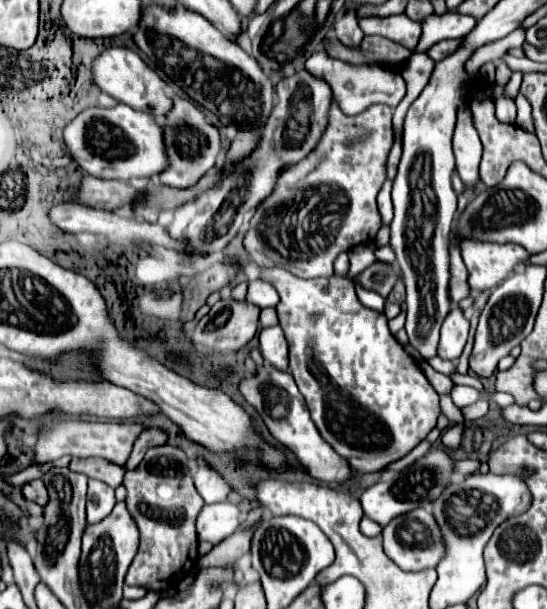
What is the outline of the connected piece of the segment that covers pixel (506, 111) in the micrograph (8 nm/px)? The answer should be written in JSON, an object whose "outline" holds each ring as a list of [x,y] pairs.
{"outline":[[[499,98],[495,102],[495,116],[503,124],[515,124],[515,102],[509,98]]]}

